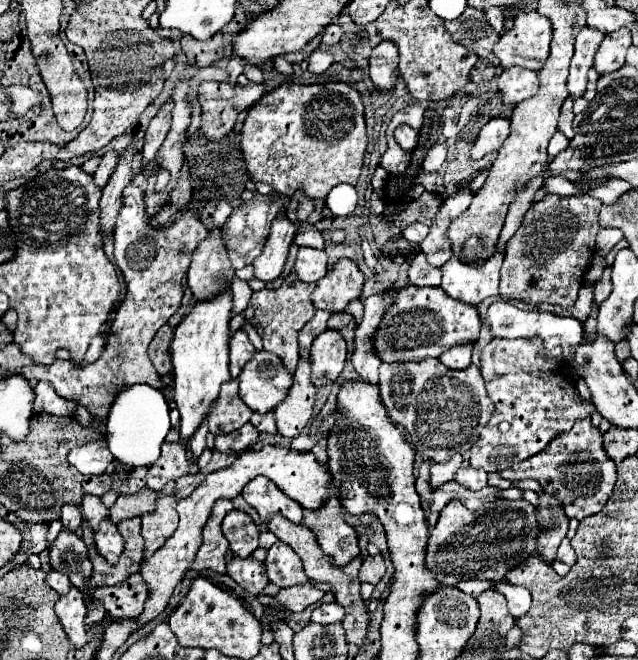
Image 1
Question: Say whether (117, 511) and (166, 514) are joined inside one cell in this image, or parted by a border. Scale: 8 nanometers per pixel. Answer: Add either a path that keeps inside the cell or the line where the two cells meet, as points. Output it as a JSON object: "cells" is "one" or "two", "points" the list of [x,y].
{"cells":"two","points":[[141,517],[144,514],[155,511],[155,500],[158,497],[166,495],[175,495]]}

